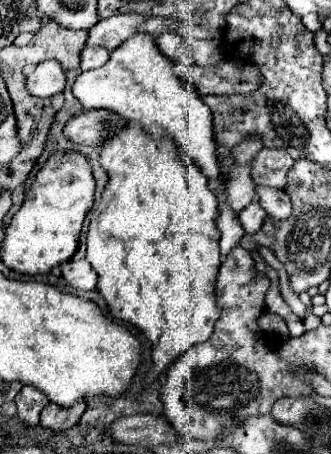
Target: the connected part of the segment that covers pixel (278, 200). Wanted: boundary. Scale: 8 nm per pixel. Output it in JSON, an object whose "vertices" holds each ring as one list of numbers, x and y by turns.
{"vertices":[[256,186,256,196,260,206,268,212,268,216,276,220,284,220,292,214,292,204,284,190,270,188,270,186]]}

